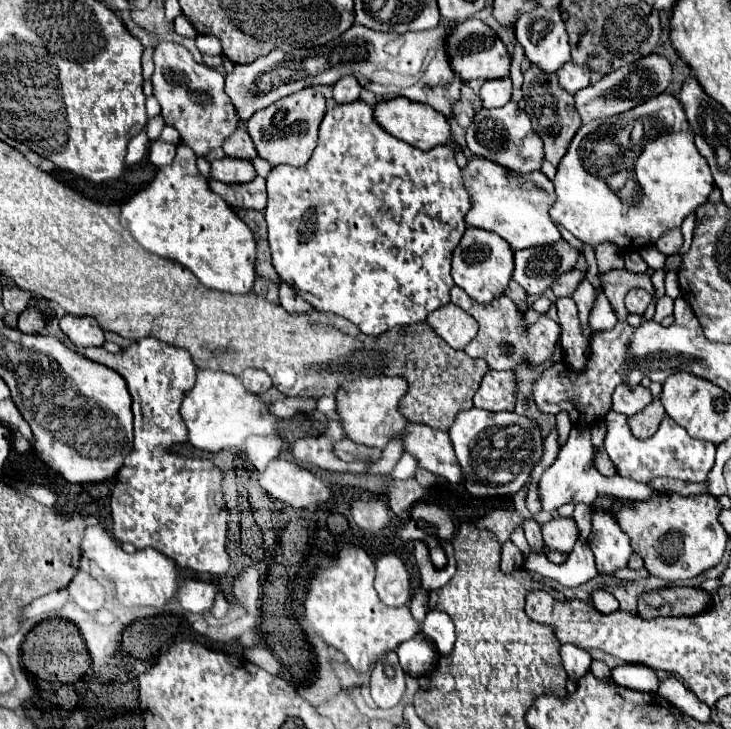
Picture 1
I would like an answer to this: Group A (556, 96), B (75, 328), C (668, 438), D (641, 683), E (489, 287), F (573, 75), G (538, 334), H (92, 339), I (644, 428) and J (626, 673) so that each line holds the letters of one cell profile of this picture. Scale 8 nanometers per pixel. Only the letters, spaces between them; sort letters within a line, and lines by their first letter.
A
B H
C
D J
E
F
G
I

